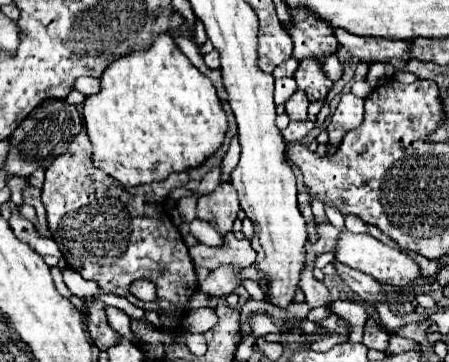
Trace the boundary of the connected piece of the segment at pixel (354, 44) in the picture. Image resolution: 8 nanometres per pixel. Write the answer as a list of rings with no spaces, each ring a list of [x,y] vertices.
[[[335,30],[335,38],[339,40],[341,46],[345,46],[349,50],[351,56],[357,56],[361,60],[385,60],[385,58],[411,60],[411,56],[409,56],[411,42],[353,36],[353,34],[347,34],[345,30]]]

